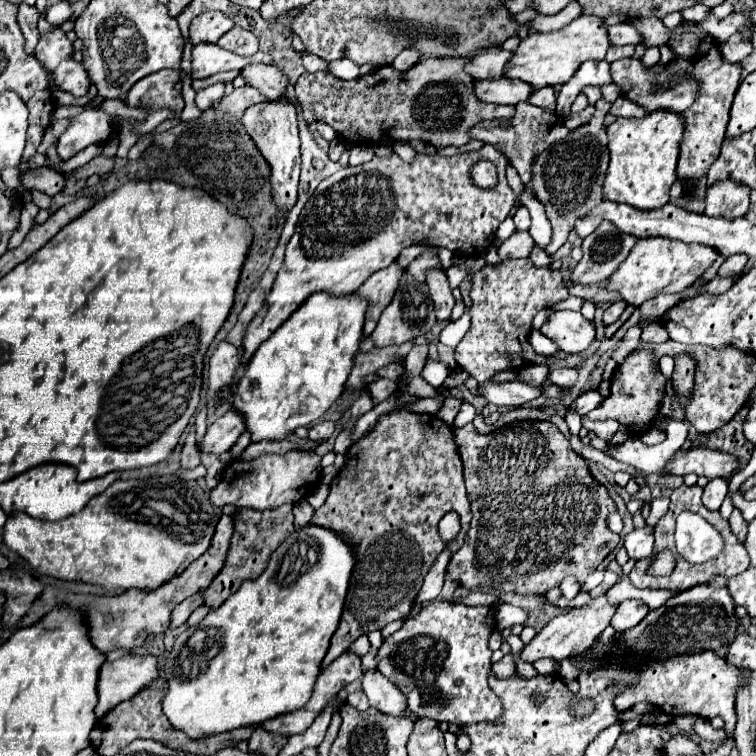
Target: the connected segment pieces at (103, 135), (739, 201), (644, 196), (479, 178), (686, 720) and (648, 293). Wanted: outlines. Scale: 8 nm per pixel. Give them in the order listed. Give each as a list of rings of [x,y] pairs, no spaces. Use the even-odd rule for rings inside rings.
[[[86,110],[72,120],[68,130],[60,136],[56,150],[62,156],[62,160],[68,160],[82,148],[96,142],[106,142],[110,136],[112,136],[112,124],[108,116],[98,110]]]
[[[724,180],[714,184],[706,192],[706,214],[720,216],[726,220],[734,220],[744,216],[750,208],[750,188],[744,184],[736,184],[732,180]]]
[[[656,110],[644,118],[616,118],[616,122],[612,122],[606,130],[610,166],[604,180],[604,198],[642,210],[654,210],[668,204],[668,190],[676,180],[680,138],[684,138],[684,116],[680,112]]]
[[[478,162],[472,168],[472,178],[480,188],[492,188],[496,184],[496,168],[490,162]]]
[[[678,716],[678,718],[674,718],[674,724],[678,726],[680,732],[684,732],[684,734],[692,734],[692,732],[694,732],[694,724],[696,724],[696,720],[698,720],[698,718],[694,718],[694,716]]]
[[[660,236],[642,238],[630,250],[628,258],[620,264],[620,268],[610,276],[608,288],[620,292],[620,296],[628,304],[638,306],[658,294],[672,294],[688,288],[714,264],[716,258],[718,258],[716,248],[708,248],[700,244],[678,244]]]

